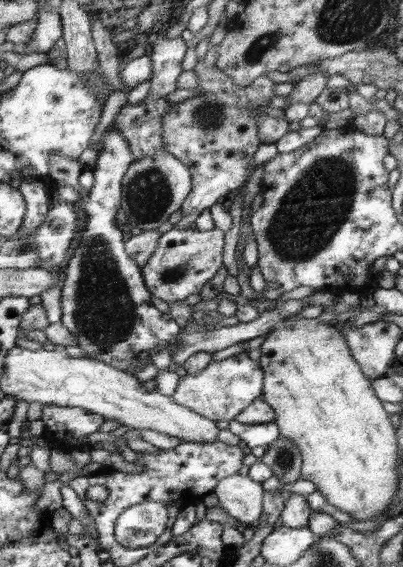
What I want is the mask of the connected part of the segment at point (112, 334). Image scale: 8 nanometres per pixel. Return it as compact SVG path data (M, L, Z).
M109 127L103 141L104 149L92 169L94 184L90 194L80 202L80 208L86 212L86 226L78 234L80 243L68 260L66 278L59 284L62 288L61 323L73 332L86 358L128 371L147 384L156 379L159 371L150 361L154 355L150 351L164 342L169 346L178 342L181 326L152 305L144 271L124 252L124 234L114 218L120 206L120 186L124 186L125 174L135 159L130 144L118 129Z

